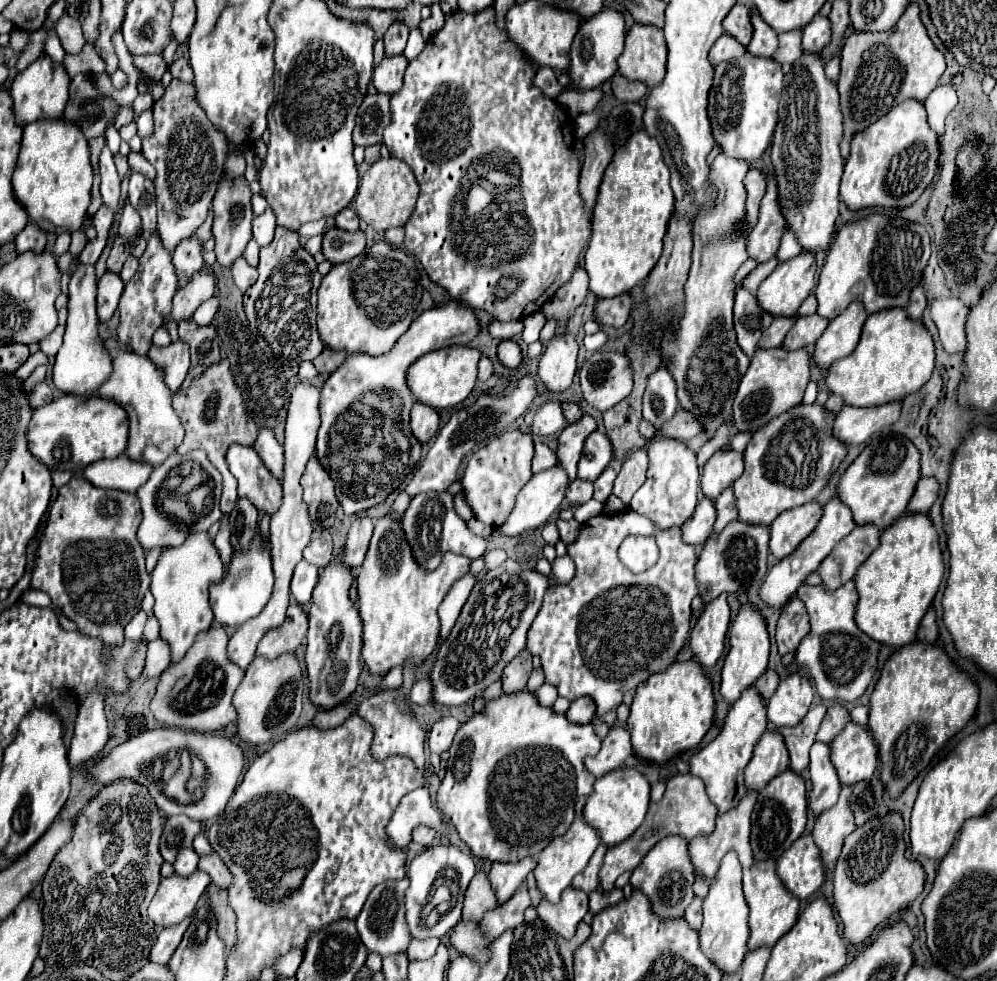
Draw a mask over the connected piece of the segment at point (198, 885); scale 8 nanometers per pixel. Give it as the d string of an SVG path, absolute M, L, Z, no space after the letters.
M198 870L190 876L172 874L168 878L162 878L158 892L154 894L148 906L150 920L154 920L154 924L162 928L170 924L178 924L182 918L194 912L194 906L202 896L204 888L208 886L208 882L210 876Z

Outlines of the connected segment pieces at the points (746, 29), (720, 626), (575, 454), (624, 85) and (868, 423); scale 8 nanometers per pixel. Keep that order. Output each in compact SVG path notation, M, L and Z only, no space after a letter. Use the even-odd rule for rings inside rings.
M734 4L732 10L728 12L728 16L724 18L724 30L734 36L740 44L748 46L750 38L752 38L752 24L750 24L750 14L748 14L748 6L742 4Z
M722 594L710 604L706 604L704 612L700 614L690 634L690 648L704 670L712 668L716 660L722 656L726 648L728 624L730 624L730 606L726 602L726 594Z
M584 414L580 420L576 420L574 424L568 424L560 432L556 458L558 458L558 466L562 466L566 470L568 482L576 480L576 470L578 470L578 460L582 454L584 440L594 430L596 430L596 420L588 414Z
M614 74L612 76L612 92L622 102L638 102L640 98L646 96L648 86L642 82L630 82L624 76Z
M900 402L882 404L878 408L842 406L834 418L834 436L844 444L862 444L880 428L894 424L900 416L900 408Z

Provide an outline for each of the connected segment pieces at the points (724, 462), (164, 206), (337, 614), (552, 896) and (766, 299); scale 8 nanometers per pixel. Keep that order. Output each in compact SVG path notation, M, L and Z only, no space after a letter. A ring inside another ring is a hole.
M730 448L724 452L716 452L702 470L700 488L704 496L710 500L716 500L724 488L736 482L742 470L744 470L744 460L740 452L734 452Z
M172 80L164 96L156 100L152 112L156 128L152 136L142 138L142 152L156 168L156 232L162 240L162 246L174 252L174 248L184 238L190 238L206 220L230 146L224 134L218 128L214 128L214 124L210 124L202 108L198 106L192 84Z
M340 556L322 568L318 586L314 590L314 604L310 608L310 630L308 630L308 678L310 678L310 700L314 706L332 710L346 702L358 686L360 650L362 650L362 624L356 606L348 598L348 588L352 584L350 572L342 568Z
M574 820L574 824L570 826L570 830L566 832L566 836L550 842L538 856L538 866L534 870L534 876L536 876L536 886L538 890L544 894L546 900L550 902L560 902L560 894L570 886L572 878L576 874L580 874L590 856L594 854L594 850L598 848L600 840L598 840L598 832L594 828L590 828L584 820Z
M800 252L794 260L780 262L756 292L760 308L774 318L796 316L800 304L810 296L816 284L814 274L816 260L810 252Z

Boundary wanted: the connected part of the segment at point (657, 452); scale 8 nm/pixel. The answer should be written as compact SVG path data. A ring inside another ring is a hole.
M654 438L646 446L646 450L650 456L648 478L634 494L630 508L642 512L644 516L650 516L650 520L654 520L660 528L682 526L684 520L690 518L696 508L696 494L700 480L700 470L696 466L696 452L688 450L684 442L672 438Z

